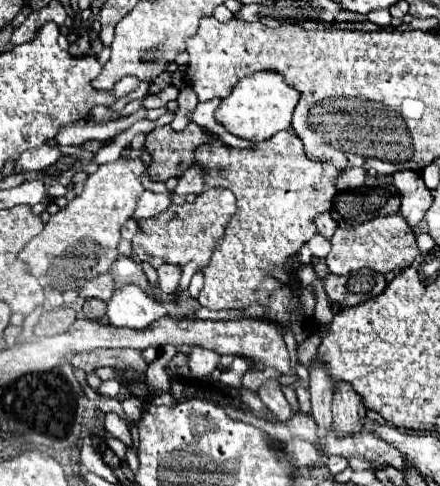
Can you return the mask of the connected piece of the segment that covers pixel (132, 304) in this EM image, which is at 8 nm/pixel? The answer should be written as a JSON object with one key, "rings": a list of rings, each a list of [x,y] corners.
{"rings":[[[135,283],[115,287],[111,299],[107,301],[107,315],[111,325],[129,329],[145,329],[159,317],[174,313],[176,308],[176,303],[155,303]]]}

